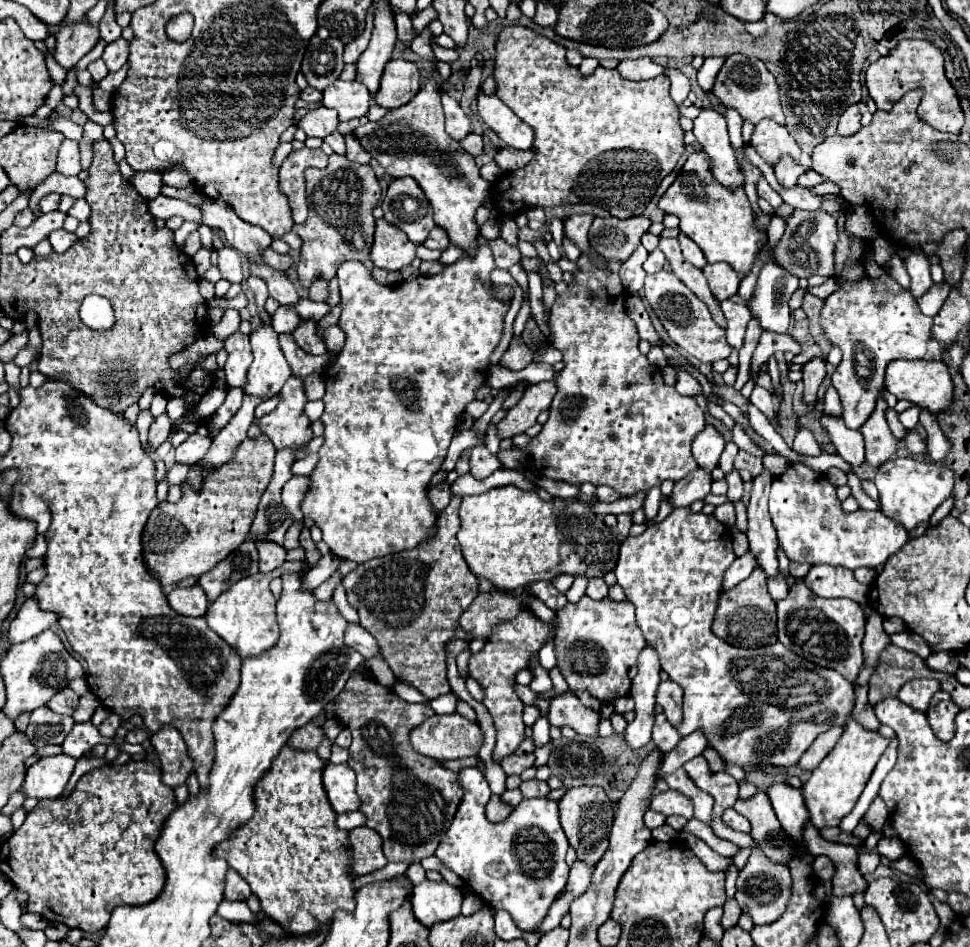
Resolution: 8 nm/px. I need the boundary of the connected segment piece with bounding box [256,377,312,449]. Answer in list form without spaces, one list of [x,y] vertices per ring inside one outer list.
[[[290,377],[290,381],[286,381],[286,385],[282,387],[280,395],[280,405],[272,413],[256,419],[256,425],[266,437],[270,437],[276,449],[300,449],[312,439],[310,419],[302,413],[308,401],[304,395],[302,381]]]

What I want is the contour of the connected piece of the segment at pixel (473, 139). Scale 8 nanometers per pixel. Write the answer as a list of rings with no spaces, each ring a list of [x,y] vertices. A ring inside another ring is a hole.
[[[468,133],[462,141],[458,141],[460,143],[460,147],[464,149],[464,151],[468,151],[470,155],[480,155],[482,153],[482,147],[484,147],[484,143],[482,143],[482,137],[478,135],[478,133]]]

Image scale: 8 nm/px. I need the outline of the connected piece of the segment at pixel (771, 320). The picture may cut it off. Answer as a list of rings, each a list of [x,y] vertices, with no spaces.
[[[774,261],[760,271],[756,291],[748,303],[754,317],[760,319],[762,329],[774,333],[786,333],[790,325],[788,301],[798,289],[798,279],[784,269],[778,269]]]

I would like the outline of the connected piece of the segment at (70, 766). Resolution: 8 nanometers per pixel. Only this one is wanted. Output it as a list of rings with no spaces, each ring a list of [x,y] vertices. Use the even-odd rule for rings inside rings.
[[[54,755],[54,757],[42,757],[34,765],[28,767],[26,777],[22,781],[22,795],[34,797],[34,799],[56,799],[64,793],[64,787],[70,781],[70,775],[74,771],[76,759],[70,755]]]

